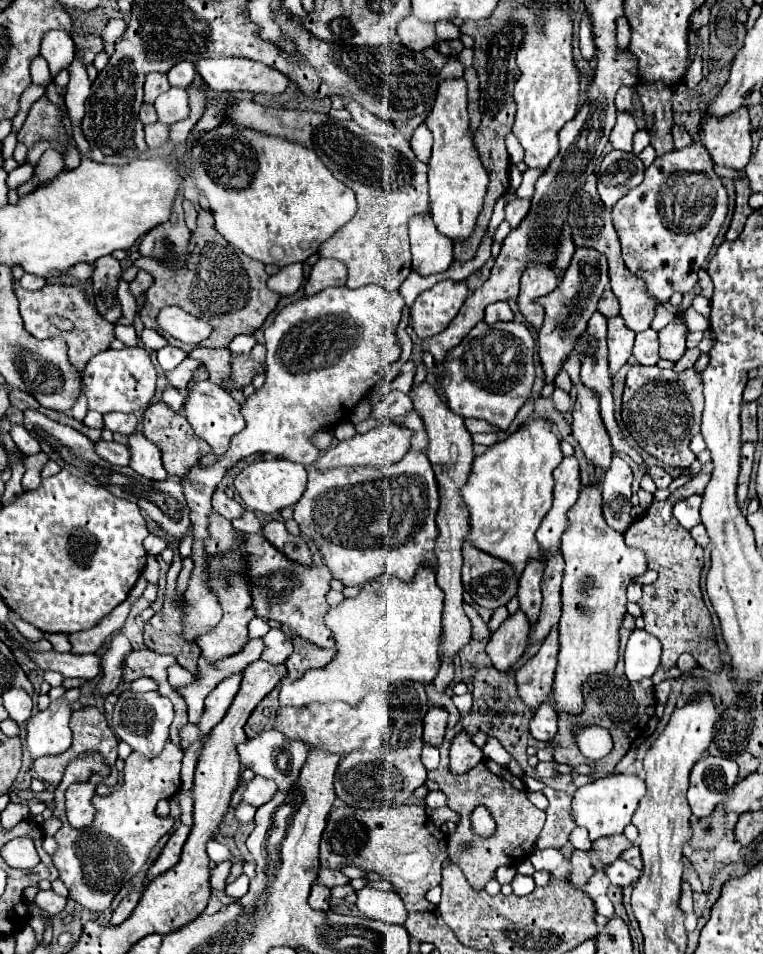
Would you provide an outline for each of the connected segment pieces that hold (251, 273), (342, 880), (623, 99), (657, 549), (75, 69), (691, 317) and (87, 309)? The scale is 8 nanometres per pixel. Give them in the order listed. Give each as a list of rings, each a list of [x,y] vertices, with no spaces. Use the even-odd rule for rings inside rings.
[[[208,211],[198,213],[198,229],[192,233],[190,257],[180,271],[168,271],[168,267],[160,267],[160,263],[156,263],[154,259],[144,257],[136,259],[134,265],[154,277],[152,287],[146,291],[144,307],[140,309],[144,327],[156,329],[170,345],[176,345],[186,353],[192,351],[192,345],[186,345],[160,329],[156,321],[160,309],[168,305],[178,305],[188,313],[208,319],[214,325],[214,331],[206,341],[198,343],[196,347],[224,349],[236,335],[252,335],[258,327],[262,327],[262,323],[276,309],[276,303],[280,299],[278,293],[266,287],[268,273],[264,271],[264,263],[246,257],[240,249],[226,243],[226,239],[214,229],[214,217]]]
[[[320,869],[318,871],[318,883],[324,887],[336,887],[336,885],[346,885],[350,879],[344,877],[336,869]]]
[[[620,87],[616,93],[616,107],[622,111],[632,111],[632,91],[630,87]]]
[[[710,473],[694,475],[684,487],[676,489],[666,501],[654,501],[648,511],[638,517],[628,531],[624,533],[626,543],[630,547],[640,547],[646,553],[648,567],[658,571],[658,579],[652,585],[644,585],[642,599],[638,601],[644,617],[644,629],[658,637],[662,643],[662,667],[670,669],[680,653],[690,653],[702,667],[712,673],[718,673],[722,667],[722,659],[718,647],[714,643],[714,631],[710,623],[710,611],[706,609],[700,593],[700,571],[704,565],[702,547],[690,537],[678,519],[672,515],[674,505],[688,495],[702,493],[708,485]]]
[[[78,59],[72,61],[68,71],[70,71],[70,83],[66,87],[64,99],[66,99],[68,115],[70,115],[70,121],[72,121],[72,133],[80,155],[89,158],[90,145],[83,137],[80,121],[82,121],[82,115],[84,115],[84,101],[90,93],[90,79],[88,79],[86,67]]]
[[[692,307],[686,311],[686,313],[682,313],[682,319],[684,319],[684,325],[688,327],[688,331],[692,331],[692,329],[700,329],[700,331],[704,331],[706,327],[708,327],[708,319],[704,319],[700,313],[696,313]]]
[[[50,283],[44,285],[38,291],[24,291],[22,287],[16,287],[16,297],[20,301],[20,315],[24,319],[24,327],[30,335],[36,339],[48,339],[48,337],[62,337],[68,345],[68,361],[76,371],[84,371],[86,363],[100,351],[106,351],[110,343],[114,341],[114,325],[108,323],[106,319],[100,319],[98,311],[88,303],[84,297],[84,287],[82,285],[60,285],[60,283]],[[50,317],[64,317],[74,323],[72,331],[60,331],[56,325],[50,323]]]

